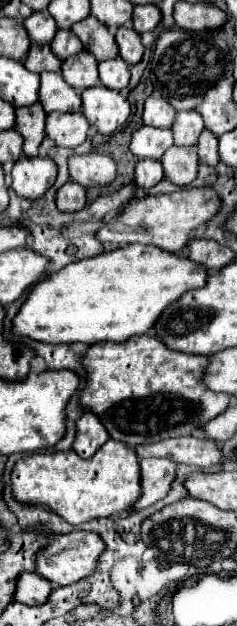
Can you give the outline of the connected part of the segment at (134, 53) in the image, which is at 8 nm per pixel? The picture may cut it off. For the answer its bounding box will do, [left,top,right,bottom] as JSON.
[116,25,144,65]

